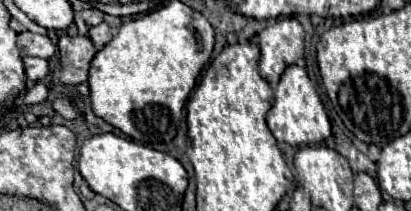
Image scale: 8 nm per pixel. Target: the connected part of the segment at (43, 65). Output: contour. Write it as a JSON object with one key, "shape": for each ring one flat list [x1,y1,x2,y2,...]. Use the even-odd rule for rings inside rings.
{"shape":[[26,56,26,58,22,58,22,62,24,62,24,72,26,72,28,80,32,80,32,82,42,80,48,74,48,62,42,58]]}

